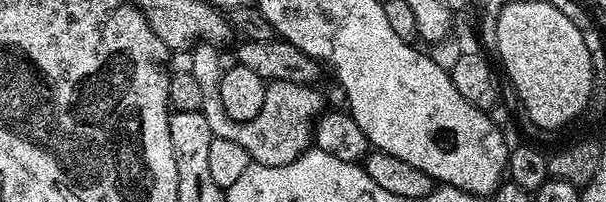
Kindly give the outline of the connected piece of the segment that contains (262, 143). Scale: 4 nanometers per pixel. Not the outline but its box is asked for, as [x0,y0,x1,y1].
[190,42,324,167]

